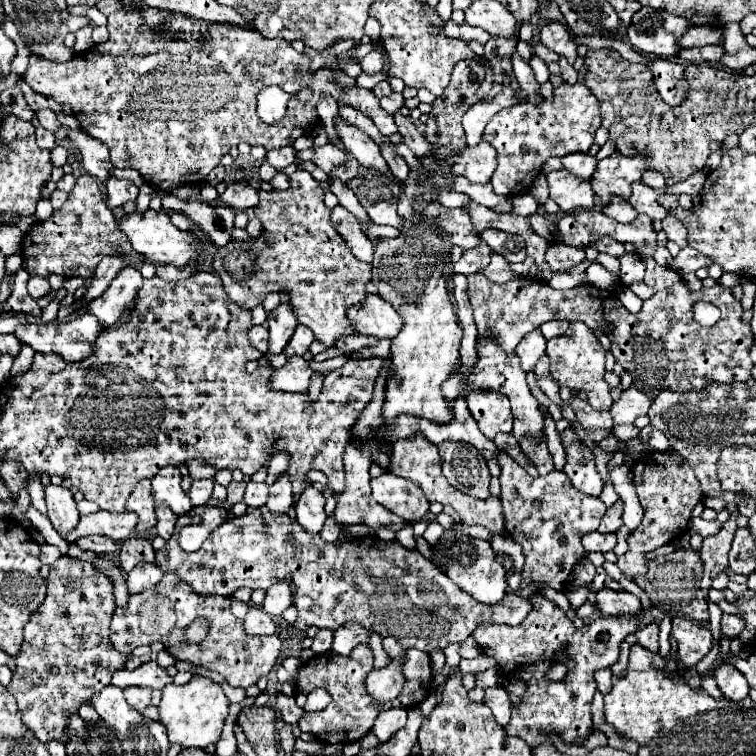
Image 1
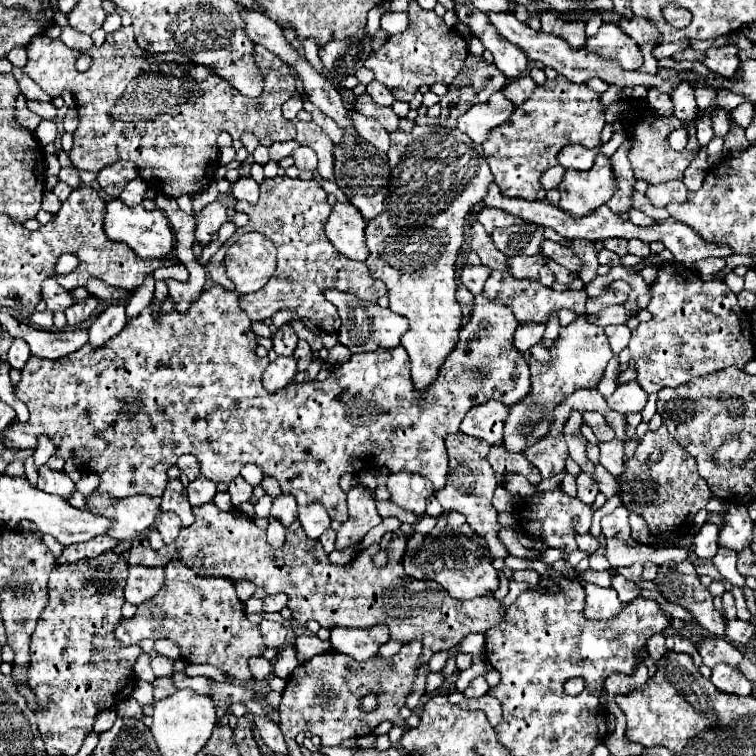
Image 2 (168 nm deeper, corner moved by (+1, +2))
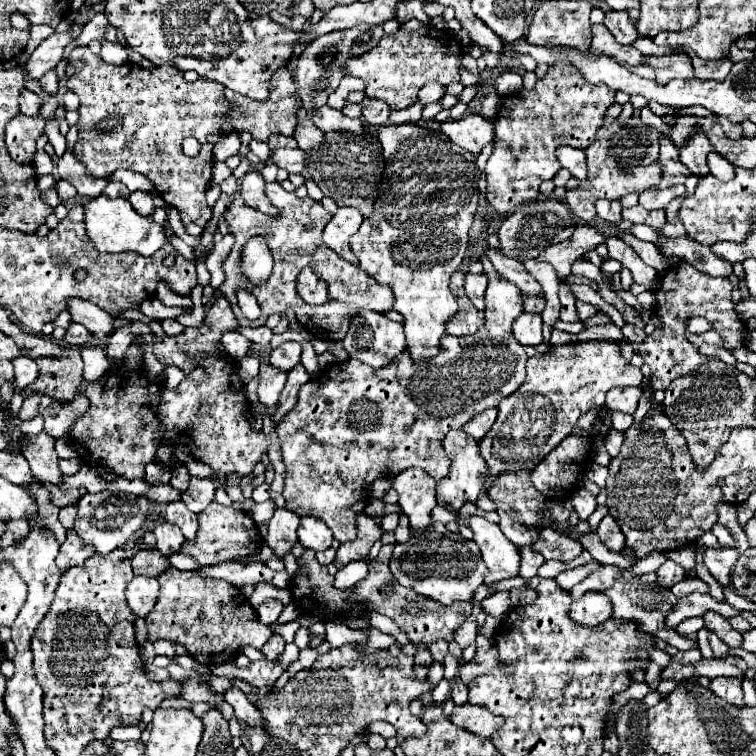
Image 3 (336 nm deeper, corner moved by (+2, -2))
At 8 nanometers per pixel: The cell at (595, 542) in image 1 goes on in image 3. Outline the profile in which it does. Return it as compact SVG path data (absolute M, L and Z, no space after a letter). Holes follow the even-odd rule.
M542 531L540 539L534 543L534 549L542 553L546 559L556 559L556 561L572 561L574 557L580 555L582 545L568 535L560 531Z

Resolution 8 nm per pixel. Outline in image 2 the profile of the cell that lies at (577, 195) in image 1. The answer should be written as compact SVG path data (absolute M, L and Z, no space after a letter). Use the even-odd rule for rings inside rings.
M607 157L595 159L589 171L567 169L559 183L559 207L569 215L589 215L613 195L613 171Z

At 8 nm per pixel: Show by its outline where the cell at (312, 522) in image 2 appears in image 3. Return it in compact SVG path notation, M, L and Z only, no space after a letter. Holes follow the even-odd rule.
M302 517L300 527L298 527L298 539L304 549L324 551L332 545L332 531L320 519Z

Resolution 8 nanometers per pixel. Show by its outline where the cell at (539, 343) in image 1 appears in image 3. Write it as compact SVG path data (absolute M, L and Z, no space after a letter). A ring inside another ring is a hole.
M522 313L514 321L514 337L524 347L536 347L542 343L542 317L538 313Z

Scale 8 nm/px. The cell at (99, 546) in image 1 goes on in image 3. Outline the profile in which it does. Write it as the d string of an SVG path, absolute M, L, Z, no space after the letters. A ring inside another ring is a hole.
M68 531L66 541L62 543L60 553L56 557L56 565L58 565L60 571L66 571L68 567L74 567L74 565L84 563L92 553L94 553L94 549L92 547L86 547L80 541L80 537L76 535L76 531Z

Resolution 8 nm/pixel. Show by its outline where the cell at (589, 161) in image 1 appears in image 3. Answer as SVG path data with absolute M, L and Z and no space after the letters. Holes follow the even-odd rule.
M560 145L556 149L556 157L562 163L562 167L566 167L572 173L572 177L586 179L586 155L582 149Z

